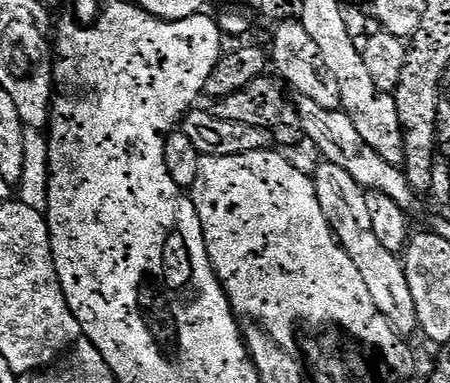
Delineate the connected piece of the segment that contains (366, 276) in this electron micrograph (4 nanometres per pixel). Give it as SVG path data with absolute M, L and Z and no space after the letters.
M338 162L323 163L313 172L314 191L334 236L344 248L354 271L361 276L369 296L373 298L378 312L387 320L388 326L405 337L418 330L415 301L407 285L405 264L394 252L383 249L373 231L372 204L365 189L346 173Z

